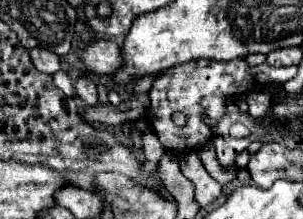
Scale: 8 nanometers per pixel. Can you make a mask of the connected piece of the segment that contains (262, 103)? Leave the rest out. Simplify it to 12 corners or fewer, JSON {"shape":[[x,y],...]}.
{"shape":[[261,91],[247,95],[249,113],[261,117],[269,111],[271,97]]}

